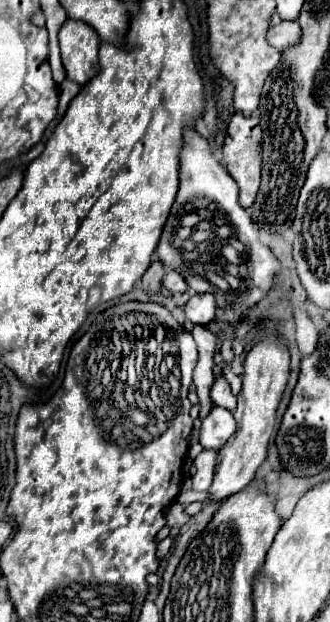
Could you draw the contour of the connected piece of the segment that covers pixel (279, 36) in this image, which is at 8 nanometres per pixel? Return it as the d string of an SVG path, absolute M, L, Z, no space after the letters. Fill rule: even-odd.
M281 21L279 25L269 27L267 43L273 45L275 49L285 49L299 41L299 33L301 33L301 27L297 21Z

